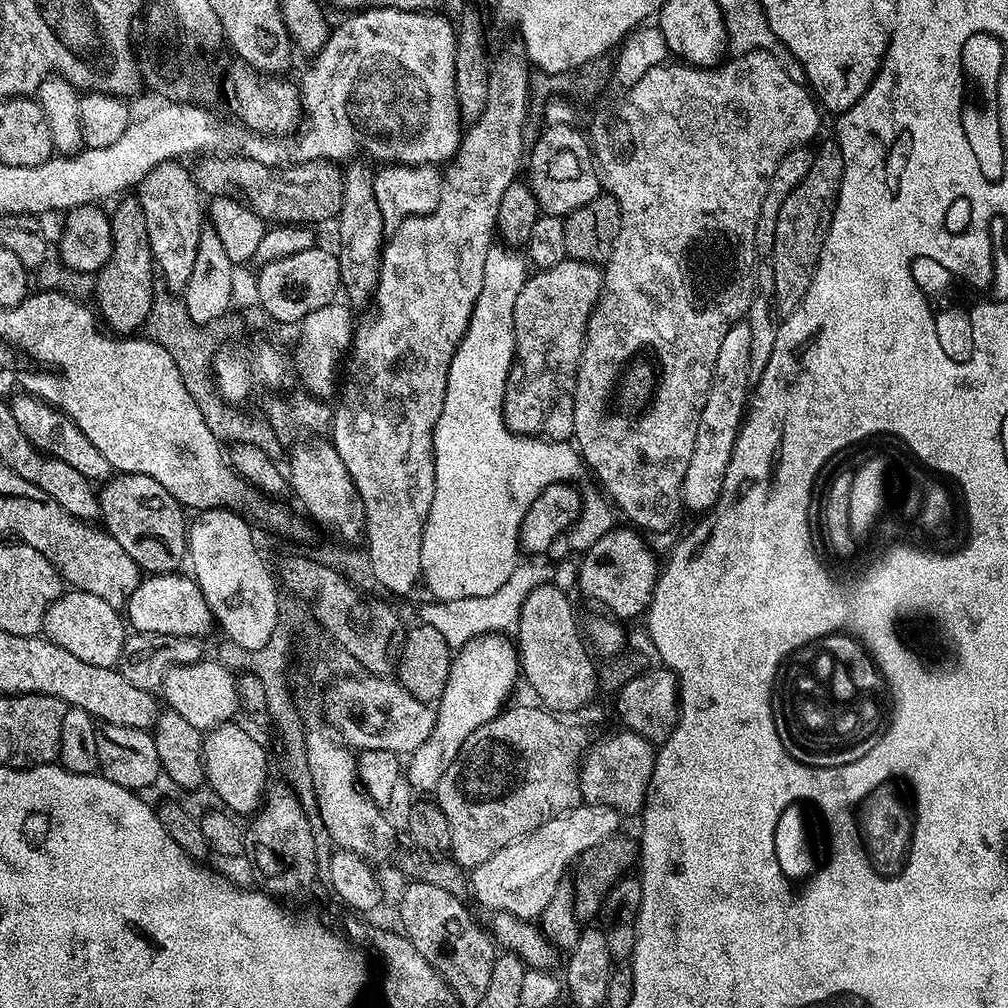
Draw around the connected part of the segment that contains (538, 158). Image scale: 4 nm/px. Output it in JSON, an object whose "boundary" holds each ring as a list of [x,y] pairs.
{"boundary":[[[549,124],[541,131],[537,141],[526,156],[526,183],[532,189],[541,213],[567,214],[578,206],[586,206],[595,196],[601,195],[600,173],[596,170],[596,161],[583,131],[572,124]]]}

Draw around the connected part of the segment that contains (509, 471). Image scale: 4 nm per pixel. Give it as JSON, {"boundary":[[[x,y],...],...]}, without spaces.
{"boundary":[[[493,246],[486,254],[486,270],[482,274],[482,294],[478,294],[478,302],[472,311],[470,322],[466,326],[466,334],[460,340],[460,345],[456,347],[456,352],[448,363],[448,381],[446,382],[444,401],[442,402],[442,412],[438,414],[438,420],[432,431],[432,453],[434,454],[434,470],[436,471],[436,481],[434,482],[433,501],[430,502],[430,512],[424,523],[424,533],[422,534],[422,566],[420,575],[423,583],[428,583],[431,594],[437,601],[445,601],[458,598],[481,597],[492,594],[506,578],[513,574],[518,565],[516,555],[521,555],[520,547],[520,527],[522,518],[526,516],[526,510],[546,490],[546,486],[555,484],[566,484],[576,482],[580,475],[585,475],[586,465],[577,449],[571,443],[562,440],[546,440],[539,436],[520,436],[517,432],[512,432],[504,421],[504,391],[508,375],[512,369],[512,353],[516,350],[516,339],[514,338],[514,302],[518,302],[518,290],[522,290],[525,280],[530,275],[529,265],[525,257],[520,256],[516,250],[505,250],[500,246]]]}

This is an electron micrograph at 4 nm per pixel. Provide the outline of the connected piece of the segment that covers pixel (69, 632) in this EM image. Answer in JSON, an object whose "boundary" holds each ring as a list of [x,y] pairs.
{"boundary":[[[61,591],[58,599],[46,610],[42,632],[50,643],[62,646],[62,650],[74,654],[74,658],[82,658],[82,662],[90,662],[90,666],[116,668],[124,655],[125,617],[110,606],[110,602],[102,602],[102,598],[94,594]]]}

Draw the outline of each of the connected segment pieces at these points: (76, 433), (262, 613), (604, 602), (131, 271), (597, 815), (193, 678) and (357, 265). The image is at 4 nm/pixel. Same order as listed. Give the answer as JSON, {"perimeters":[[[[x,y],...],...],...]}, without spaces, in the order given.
{"perimeters":[[[[13,395],[10,400],[14,422],[18,422],[22,434],[26,434],[26,438],[39,452],[66,462],[66,466],[74,466],[78,474],[82,474],[93,482],[103,482],[113,475],[114,469],[110,466],[110,462],[106,462],[106,458],[98,454],[94,442],[90,442],[90,438],[86,438],[86,434],[78,430],[76,423],[65,412],[53,408],[51,404],[41,400],[38,396],[16,395]]],[[[208,508],[194,518],[188,529],[188,564],[217,627],[243,648],[264,647],[277,624],[280,592],[273,571],[266,568],[263,553],[253,542],[251,523],[228,508]]],[[[613,526],[606,534],[602,534],[602,538],[598,538],[598,542],[594,542],[594,546],[590,546],[579,557],[580,573],[576,576],[577,582],[580,583],[581,594],[586,599],[593,600],[596,604],[601,604],[608,611],[605,613],[609,617],[615,618],[620,622],[632,620],[639,612],[641,615],[647,609],[648,599],[652,596],[658,575],[657,557],[652,549],[648,547],[645,537],[639,531],[633,530],[631,527],[628,528]]],[[[121,195],[115,204],[116,209],[111,209],[110,212],[112,253],[106,266],[102,266],[94,276],[97,304],[95,307],[98,309],[99,319],[113,333],[136,334],[147,325],[148,315],[152,309],[154,261],[150,250],[150,238],[146,234],[146,214],[142,214],[139,195]]],[[[583,802],[560,816],[550,818],[550,822],[538,826],[538,830],[526,834],[521,840],[515,840],[510,846],[498,850],[494,858],[471,869],[470,888],[472,884],[473,898],[482,907],[489,908],[492,914],[508,913],[519,920],[535,921],[542,914],[542,910],[546,910],[550,898],[554,898],[554,890],[558,890],[558,882],[565,879],[566,873],[575,865],[576,859],[586,850],[590,850],[590,846],[598,846],[598,842],[617,835],[619,828],[616,827],[619,826],[620,820],[622,820],[621,813],[615,808]]],[[[202,658],[193,664],[174,666],[164,675],[163,692],[168,708],[182,714],[182,718],[186,718],[190,726],[201,730],[211,730],[219,724],[229,723],[235,717],[232,715],[235,714],[236,708],[241,707],[237,677],[212,658]]],[[[364,162],[351,163],[345,169],[342,210],[335,225],[336,232],[340,235],[340,250],[335,253],[340,267],[340,282],[343,291],[348,291],[349,298],[356,304],[364,304],[367,300],[369,303],[376,295],[376,287],[380,281],[380,257],[386,243],[385,222],[380,217],[374,198],[374,172],[367,168],[367,163],[360,163]]]]}

